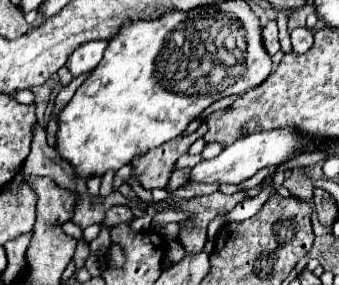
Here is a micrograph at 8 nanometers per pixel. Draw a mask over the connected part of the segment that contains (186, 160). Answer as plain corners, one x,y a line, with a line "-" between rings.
185,154
177,160
173,171
179,170
179,169
185,169
185,168
192,168
202,160
203,160
203,157
200,154
198,155

